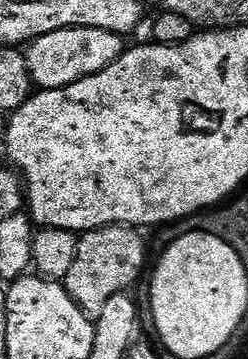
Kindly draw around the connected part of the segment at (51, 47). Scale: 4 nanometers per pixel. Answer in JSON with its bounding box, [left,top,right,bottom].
[28,28,127,90]

